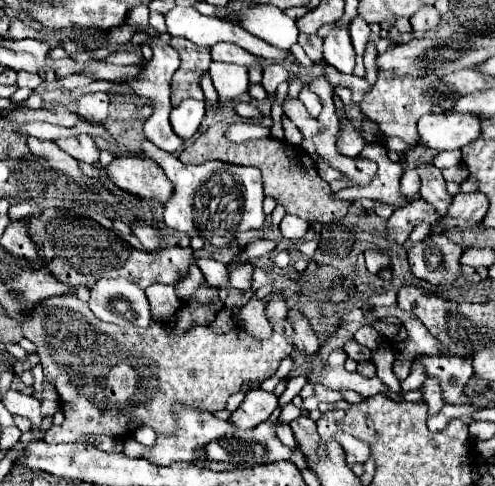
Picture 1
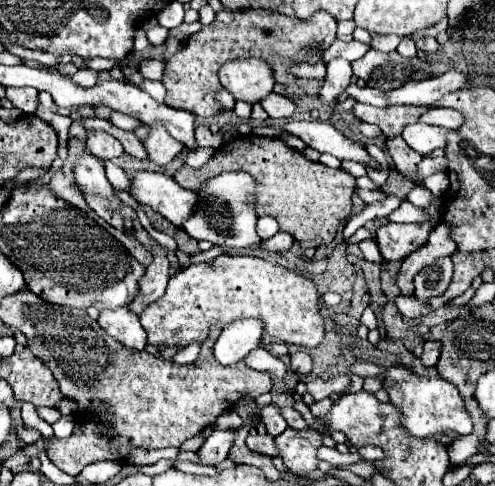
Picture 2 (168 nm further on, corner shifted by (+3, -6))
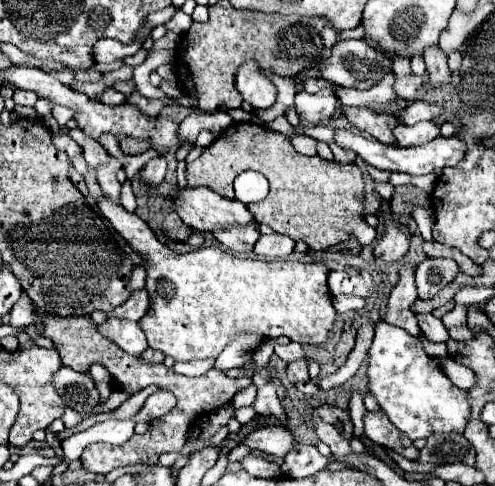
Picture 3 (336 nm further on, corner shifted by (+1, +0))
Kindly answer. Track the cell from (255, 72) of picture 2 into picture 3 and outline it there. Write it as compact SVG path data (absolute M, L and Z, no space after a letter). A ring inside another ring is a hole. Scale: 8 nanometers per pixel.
M246 61L236 73L236 87L244 101L254 109L268 109L276 101L276 87L264 75L262 67L256 61Z

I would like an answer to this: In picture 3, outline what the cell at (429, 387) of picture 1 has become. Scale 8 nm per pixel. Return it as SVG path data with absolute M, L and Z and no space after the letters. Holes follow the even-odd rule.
M386 321L376 323L376 337L368 351L368 391L376 395L382 411L390 421L406 433L412 441L430 437L430 433L464 433L468 423L466 391L456 387L438 369L436 359L428 357L418 337L408 335L404 329Z

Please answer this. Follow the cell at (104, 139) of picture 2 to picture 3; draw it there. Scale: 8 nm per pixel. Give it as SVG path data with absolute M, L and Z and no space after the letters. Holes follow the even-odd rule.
M108 155L108 161L98 165L96 173L98 173L98 183L104 191L104 195L112 197L114 201L118 201L118 195L120 195L120 183L116 179L116 173L122 169L122 163L114 157L114 155Z

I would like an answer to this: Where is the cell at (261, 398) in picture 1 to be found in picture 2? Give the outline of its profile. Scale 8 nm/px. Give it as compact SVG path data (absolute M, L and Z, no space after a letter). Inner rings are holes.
M214 429L212 435L198 449L200 465L218 465L218 463L222 463L226 459L226 455L228 455L230 447L232 447L234 435L236 435L234 429L228 429L228 431Z

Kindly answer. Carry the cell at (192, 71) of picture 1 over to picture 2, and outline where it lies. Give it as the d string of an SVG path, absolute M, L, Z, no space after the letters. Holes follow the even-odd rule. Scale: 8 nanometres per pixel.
M246 9L246 11L218 11L216 19L202 27L198 33L190 35L186 45L166 61L164 87L168 91L166 105L174 109L184 109L200 117L214 117L224 111L216 103L218 69L222 63L232 59L262 59L270 65L276 83L294 83L298 77L290 75L290 63L318 63L318 55L326 51L336 39L336 21L326 11L314 13L310 19L292 19L278 13L268 13L266 9Z

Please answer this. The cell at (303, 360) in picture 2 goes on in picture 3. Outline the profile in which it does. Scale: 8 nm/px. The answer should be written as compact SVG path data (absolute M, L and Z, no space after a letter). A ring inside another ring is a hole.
M298 359L288 363L288 379L292 383L300 383L300 381L308 381L308 361L306 359Z

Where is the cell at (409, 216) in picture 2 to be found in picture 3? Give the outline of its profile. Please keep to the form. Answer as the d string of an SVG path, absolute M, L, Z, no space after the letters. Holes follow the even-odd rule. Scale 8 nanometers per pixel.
M414 207L410 215L418 223L418 229L420 229L422 237L424 239L433 239L432 225L434 225L434 213L432 213L432 209L430 207Z

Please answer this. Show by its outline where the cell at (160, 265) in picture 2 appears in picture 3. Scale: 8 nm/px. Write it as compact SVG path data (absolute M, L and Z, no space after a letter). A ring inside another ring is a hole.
M142 287L142 289L138 289L138 291L132 291L130 299L128 299L124 305L116 307L114 311L110 311L108 315L116 315L116 317L120 317L120 319L140 321L140 319L146 315L148 305L150 305L150 295L148 295L146 287Z

